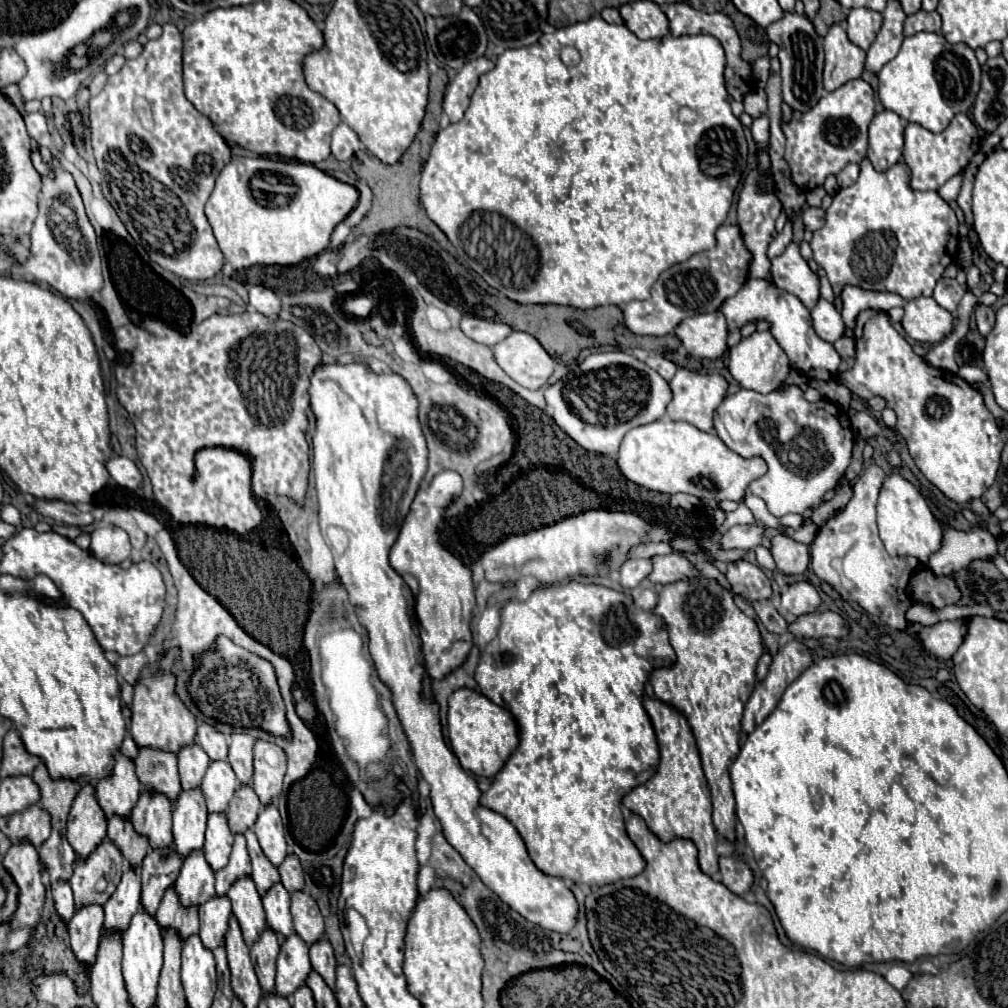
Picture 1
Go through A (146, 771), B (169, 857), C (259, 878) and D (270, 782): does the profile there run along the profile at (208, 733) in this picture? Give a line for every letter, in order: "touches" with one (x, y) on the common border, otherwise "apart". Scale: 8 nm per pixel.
A: apart
B: apart
C: apart
D: apart

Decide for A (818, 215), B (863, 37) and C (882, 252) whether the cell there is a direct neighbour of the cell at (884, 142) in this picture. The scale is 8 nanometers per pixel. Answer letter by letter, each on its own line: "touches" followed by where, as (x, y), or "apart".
A: apart
B: apart
C: touches (880, 171)

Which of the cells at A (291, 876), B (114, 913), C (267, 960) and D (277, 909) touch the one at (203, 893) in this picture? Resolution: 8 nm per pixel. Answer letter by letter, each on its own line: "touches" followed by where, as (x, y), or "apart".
A: apart
B: apart
C: apart
D: apart

